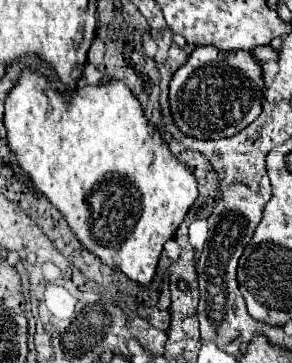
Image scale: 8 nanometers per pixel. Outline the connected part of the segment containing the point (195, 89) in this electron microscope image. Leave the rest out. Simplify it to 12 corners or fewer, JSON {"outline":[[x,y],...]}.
{"outline":[[195,48],[173,74],[171,114],[193,138],[259,118],[251,50]]}

